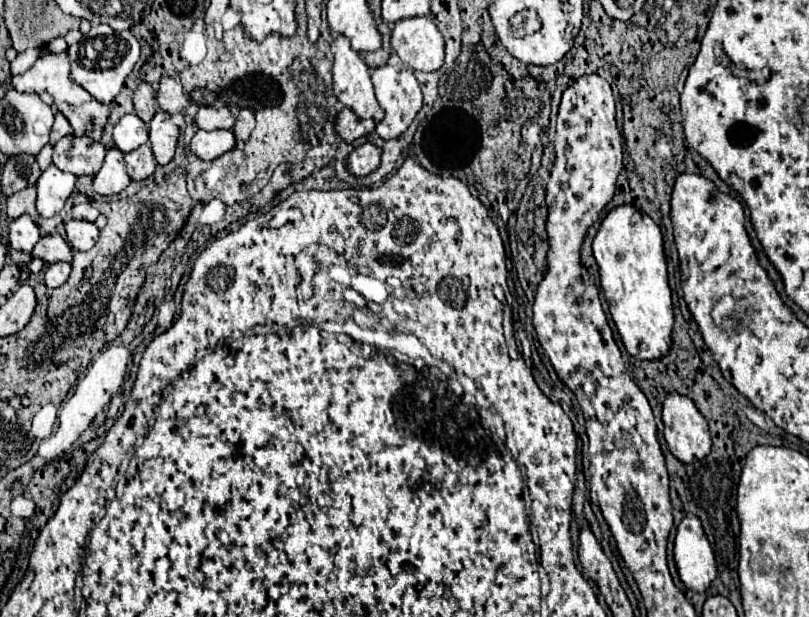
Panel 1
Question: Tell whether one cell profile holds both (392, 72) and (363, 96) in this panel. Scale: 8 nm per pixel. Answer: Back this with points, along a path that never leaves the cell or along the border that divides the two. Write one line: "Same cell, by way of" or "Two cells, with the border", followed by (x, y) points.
Two cells, with the border (371, 70), (371, 79), (373, 80), (378, 104), (385, 110), (385, 117), (382, 118), (382, 121), (376, 122)

